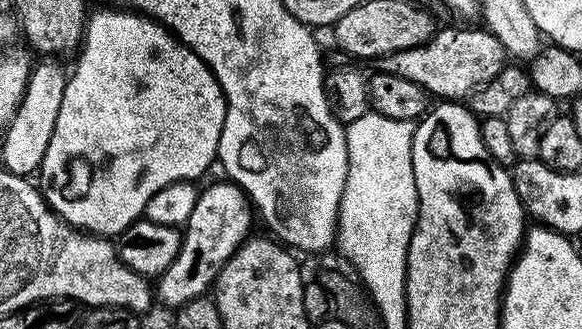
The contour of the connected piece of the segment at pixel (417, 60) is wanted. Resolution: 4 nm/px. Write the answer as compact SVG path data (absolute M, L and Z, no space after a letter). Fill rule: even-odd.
M486 27L479 29L443 29L417 47L409 51L397 51L378 58L377 69L380 73L401 75L410 79L435 99L459 101L471 96L475 90L492 81L508 60L502 43Z

